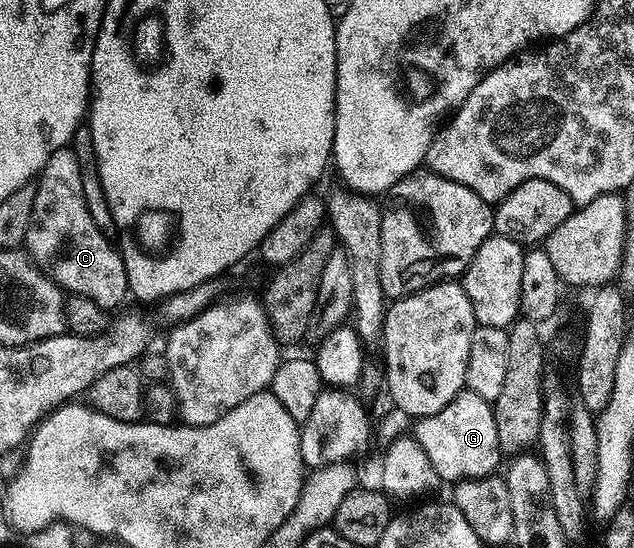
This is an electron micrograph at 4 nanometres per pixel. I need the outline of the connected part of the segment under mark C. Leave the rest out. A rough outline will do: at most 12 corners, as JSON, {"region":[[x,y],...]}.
{"region":[[73,148],[37,178],[24,249],[107,311],[130,280],[92,223]]}

